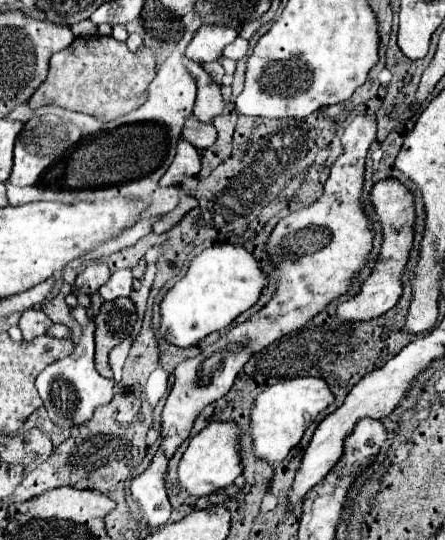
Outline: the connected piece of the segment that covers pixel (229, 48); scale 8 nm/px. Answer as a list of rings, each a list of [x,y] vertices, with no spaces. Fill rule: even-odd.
[[[236,37],[236,41],[232,41],[230,45],[226,45],[226,47],[224,47],[222,57],[228,57],[228,59],[238,61],[238,59],[242,59],[246,53],[248,53],[248,41],[246,41],[246,39]]]

